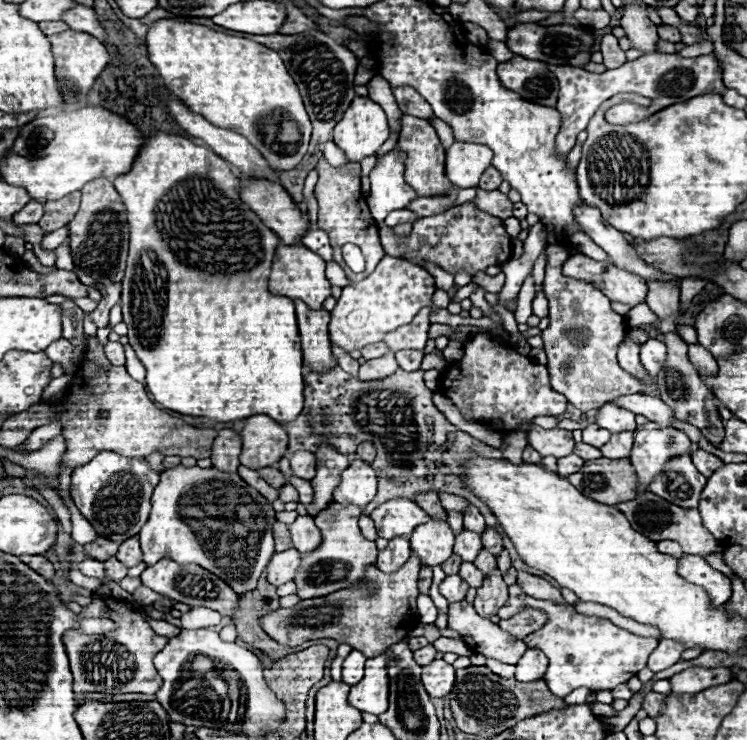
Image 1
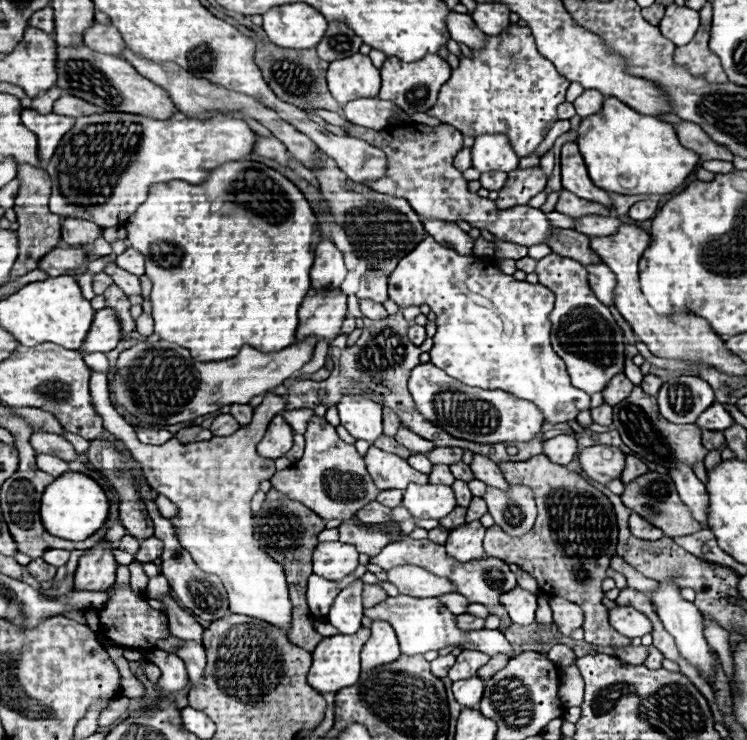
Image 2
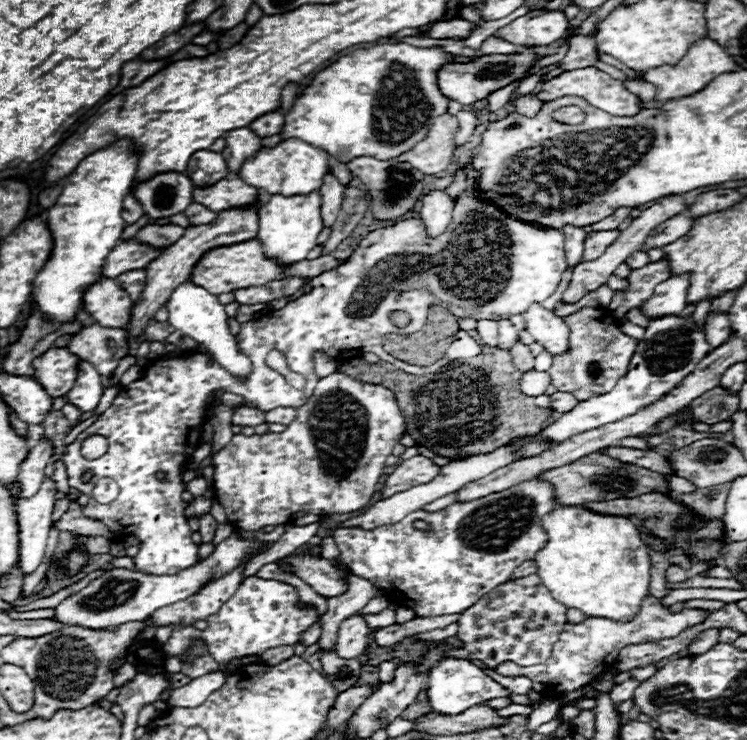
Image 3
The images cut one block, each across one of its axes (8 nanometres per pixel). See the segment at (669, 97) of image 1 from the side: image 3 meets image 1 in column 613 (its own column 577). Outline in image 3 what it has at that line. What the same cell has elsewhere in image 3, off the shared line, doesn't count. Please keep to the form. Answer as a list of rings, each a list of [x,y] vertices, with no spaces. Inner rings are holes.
[[[594,66],[564,72],[562,76],[546,82],[542,86],[542,92],[538,94],[538,98],[542,102],[550,102],[550,100],[556,100],[556,98],[562,98],[562,96],[580,96],[588,104],[592,104],[592,106],[596,106],[596,108],[612,114],[612,116],[636,116],[640,112],[638,98],[632,92],[628,92],[620,80],[608,76],[606,72],[602,72],[602,70],[594,68]]]

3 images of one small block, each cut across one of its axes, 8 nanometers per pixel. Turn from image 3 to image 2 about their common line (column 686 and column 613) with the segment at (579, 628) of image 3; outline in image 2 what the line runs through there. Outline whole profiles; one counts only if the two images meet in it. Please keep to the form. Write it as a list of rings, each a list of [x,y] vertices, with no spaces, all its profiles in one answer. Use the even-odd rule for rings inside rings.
[[[616,606],[614,610],[610,610],[610,624],[620,634],[632,638],[642,638],[652,632],[650,620],[632,606]]]

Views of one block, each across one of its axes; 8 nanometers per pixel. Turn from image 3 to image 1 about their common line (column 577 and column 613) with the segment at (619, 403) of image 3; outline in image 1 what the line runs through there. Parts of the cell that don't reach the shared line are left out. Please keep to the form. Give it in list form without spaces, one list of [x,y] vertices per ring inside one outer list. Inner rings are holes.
[[[604,404],[598,410],[596,422],[600,428],[610,430],[612,434],[620,432],[634,432],[636,430],[636,420],[632,412],[622,412],[622,408],[614,408],[614,404]]]

